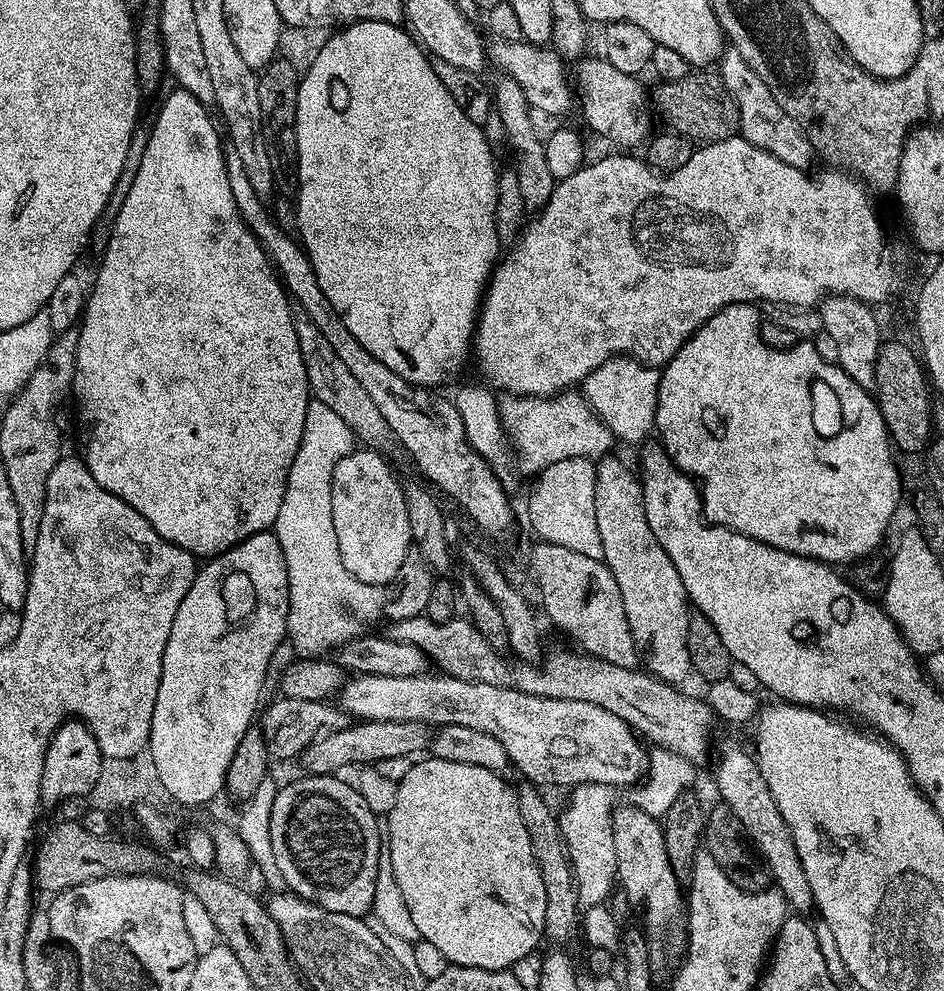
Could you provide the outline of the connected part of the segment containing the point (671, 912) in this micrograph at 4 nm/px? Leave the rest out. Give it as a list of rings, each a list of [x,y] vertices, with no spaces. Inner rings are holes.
[[[635,806],[617,807],[612,813],[612,837],[614,838],[614,858],[616,859],[616,880],[624,887],[624,896],[640,908],[644,915],[642,931],[648,941],[648,963],[653,969],[675,969],[684,959],[684,950],[688,947],[688,926],[686,923],[686,896],[682,891],[682,883],[675,877],[671,869],[670,859],[666,854],[666,842],[663,840],[661,821],[656,820],[651,811]]]

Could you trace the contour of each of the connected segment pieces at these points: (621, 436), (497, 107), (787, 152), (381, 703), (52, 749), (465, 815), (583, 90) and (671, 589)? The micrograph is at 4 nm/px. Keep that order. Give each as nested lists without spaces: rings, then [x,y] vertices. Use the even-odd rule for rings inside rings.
[[[611,356],[584,379],[582,395],[617,441],[625,440],[628,444],[640,446],[649,439],[656,422],[659,385],[660,372],[655,367],[633,360],[630,356]]]
[[[497,75],[495,82],[492,82],[493,107],[496,115],[501,120],[503,135],[508,140],[514,154],[514,184],[522,195],[523,206],[527,213],[538,214],[549,201],[557,185],[557,180],[547,165],[545,141],[539,138],[534,122],[532,120],[532,109],[526,102],[522,88],[518,86],[509,76]],[[532,115],[532,116],[531,116]]]
[[[729,47],[721,55],[718,67],[720,67],[718,75],[724,84],[724,91],[730,94],[730,98],[735,102],[738,110],[738,122],[740,123],[738,135],[746,142],[750,142],[750,146],[758,146],[758,150],[766,150],[770,154],[774,154],[774,158],[778,158],[790,166],[807,169],[808,163],[814,160],[812,144],[798,126],[798,122],[794,122],[794,118],[790,118],[790,114],[786,114],[786,110],[782,110],[782,106],[778,106],[778,102],[774,98],[774,94],[770,94],[766,82],[762,82],[762,78],[758,78],[758,74],[754,74],[754,70],[750,70],[750,66],[742,58],[742,54],[738,54],[736,48]]]
[[[425,674],[410,677],[353,675],[338,693],[338,706],[357,721],[418,722],[429,726],[453,724],[470,726],[470,730],[498,738],[506,750],[511,767],[524,775],[525,781],[544,784],[616,784],[635,785],[646,772],[645,745],[641,737],[618,714],[602,710],[590,702],[570,702],[560,698],[542,698],[519,692],[516,688],[490,686],[484,682],[459,680],[447,674]]]
[[[69,718],[60,725],[60,728],[50,738],[46,758],[42,766],[42,782],[40,783],[40,802],[46,809],[55,809],[68,798],[88,796],[95,782],[98,781],[106,757],[101,754],[94,734],[88,725],[81,720]]]
[[[420,758],[416,764],[397,783],[397,798],[392,809],[386,815],[386,854],[392,863],[394,878],[402,889],[402,898],[410,910],[410,918],[414,918],[414,926],[418,926],[421,940],[434,942],[441,946],[456,944],[456,956],[465,968],[511,969],[518,958],[526,958],[537,951],[536,943],[544,936],[544,918],[546,916],[546,885],[542,883],[542,874],[538,870],[538,862],[534,858],[534,846],[530,842],[530,834],[526,834],[526,822],[522,822],[522,810],[518,810],[517,789],[511,788],[505,777],[494,774],[490,770],[482,770],[482,766],[465,766],[463,762],[446,762],[435,758]]]
[[[584,58],[579,61],[580,69],[576,72],[576,84],[580,87],[580,108],[584,111],[584,120],[601,136],[604,140],[609,140],[612,144],[640,144],[643,145],[649,139],[653,131],[652,120],[654,112],[650,107],[650,96],[639,83],[637,77],[630,74],[622,74],[622,70],[610,66],[603,58],[588,60]]]
[[[609,454],[596,464],[594,518],[596,536],[602,538],[602,550],[599,555],[610,570],[610,574],[614,574],[614,582],[618,582],[618,594],[622,594],[622,610],[626,614],[630,634],[636,643],[639,663],[648,673],[664,683],[680,686],[692,672],[690,650],[686,646],[686,626],[690,615],[686,586],[678,575],[678,570],[674,570],[674,562],[670,562],[670,554],[662,550],[658,538],[654,538],[654,530],[650,530],[650,522],[646,522],[644,495],[640,489],[637,473],[631,472],[622,461],[615,460],[614,457],[615,455]]]

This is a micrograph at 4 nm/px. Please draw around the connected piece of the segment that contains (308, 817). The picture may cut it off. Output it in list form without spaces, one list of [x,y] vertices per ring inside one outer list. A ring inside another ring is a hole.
[[[301,775],[301,780],[292,780],[288,785],[281,787],[274,798],[274,806],[270,813],[270,842],[273,843],[274,858],[277,859],[278,867],[282,872],[282,877],[288,883],[289,893],[302,897],[309,904],[314,904],[318,908],[325,908],[338,914],[350,914],[351,916],[363,917],[369,911],[374,902],[374,882],[378,878],[378,858],[382,855],[382,828],[376,825],[378,816],[366,806],[362,794],[356,786],[347,784],[346,781],[340,780],[339,775],[334,776],[310,776]]]

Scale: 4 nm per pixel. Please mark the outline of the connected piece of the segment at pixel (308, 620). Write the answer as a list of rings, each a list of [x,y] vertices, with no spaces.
[[[313,399],[306,410],[306,422],[302,426],[302,438],[298,446],[298,454],[294,454],[294,462],[288,471],[286,494],[282,498],[282,510],[278,510],[278,518],[274,531],[278,538],[278,546],[282,546],[282,558],[286,558],[286,578],[288,579],[288,634],[287,639],[297,648],[304,658],[320,658],[326,652],[339,650],[344,645],[365,635],[367,624],[384,616],[385,589],[378,584],[358,582],[346,566],[342,566],[342,554],[338,550],[338,534],[334,534],[334,514],[332,513],[332,475],[334,466],[346,458],[346,454],[354,451],[354,437],[350,426],[330,410],[330,406],[322,406],[322,402]]]

